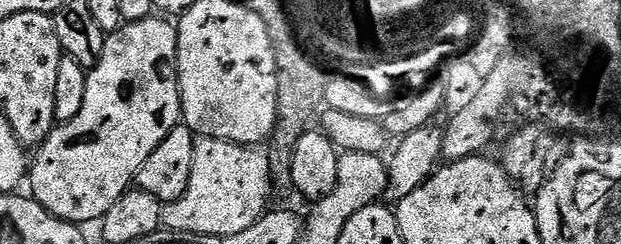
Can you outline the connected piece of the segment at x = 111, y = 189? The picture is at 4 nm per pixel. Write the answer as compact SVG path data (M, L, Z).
M152 16L145 20L128 22L104 37L101 60L87 75L85 101L81 104L81 112L77 112L77 116L73 116L73 120L56 125L52 129L50 136L34 151L33 161L29 166L29 186L31 182L32 190L30 193L35 201L40 202L53 216L76 224L98 223L113 208L113 204L116 204L121 200L123 194L132 189L133 183L138 179L141 164L145 164L145 160L149 160L149 156L153 156L153 148L157 148L157 144L161 144L161 140L165 140L165 136L169 136L169 132L173 132L173 128L180 125L183 101L179 98L179 69L175 66L177 64L178 35L179 32L174 21L163 16Z

